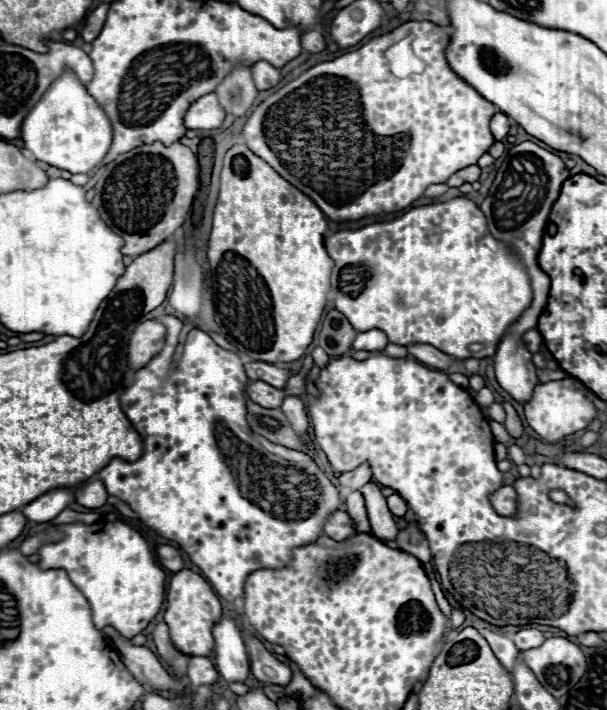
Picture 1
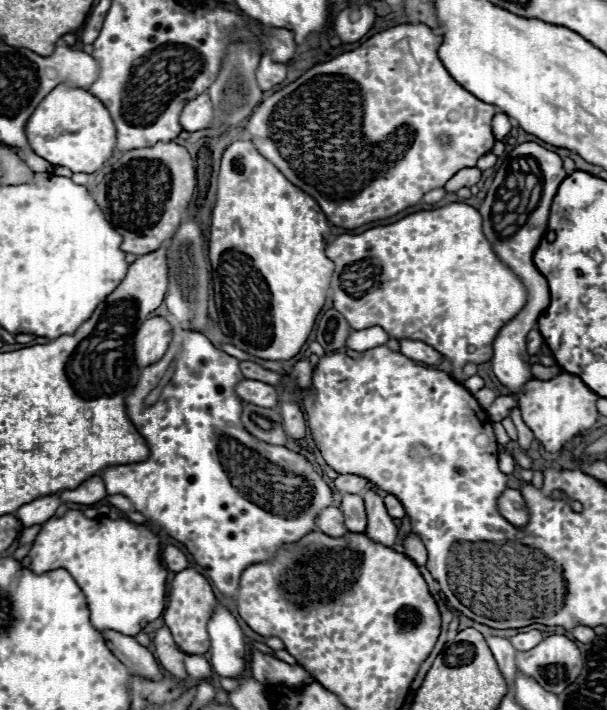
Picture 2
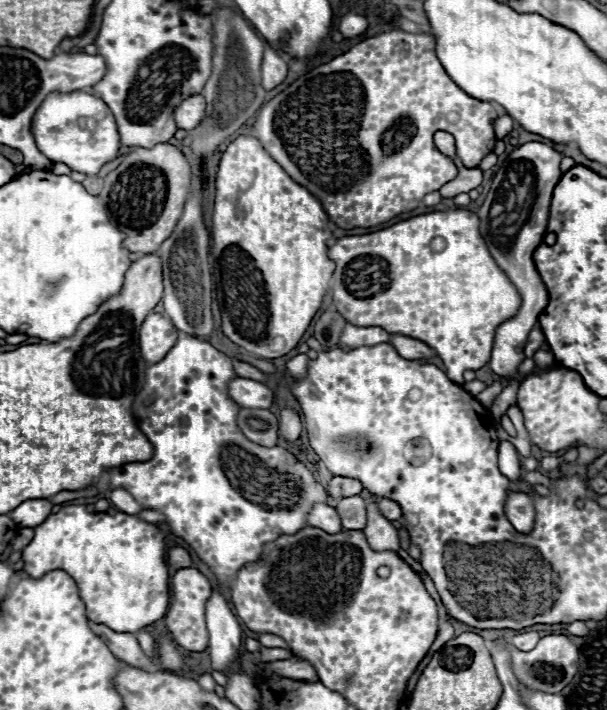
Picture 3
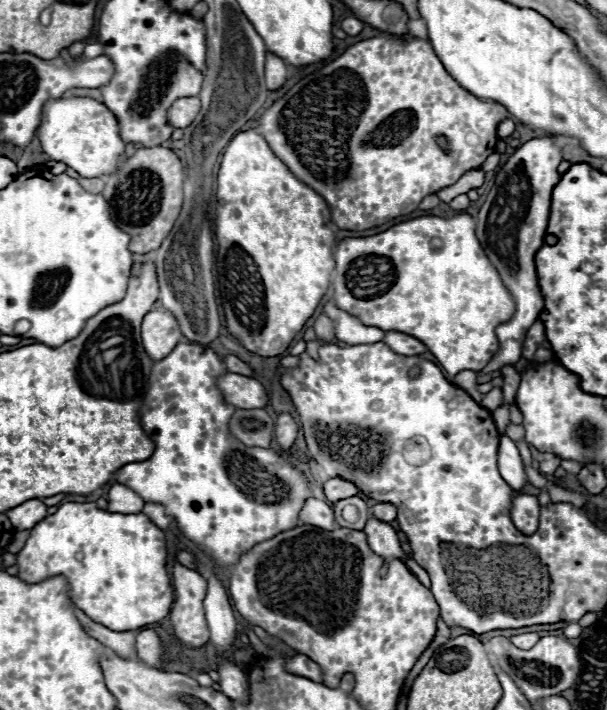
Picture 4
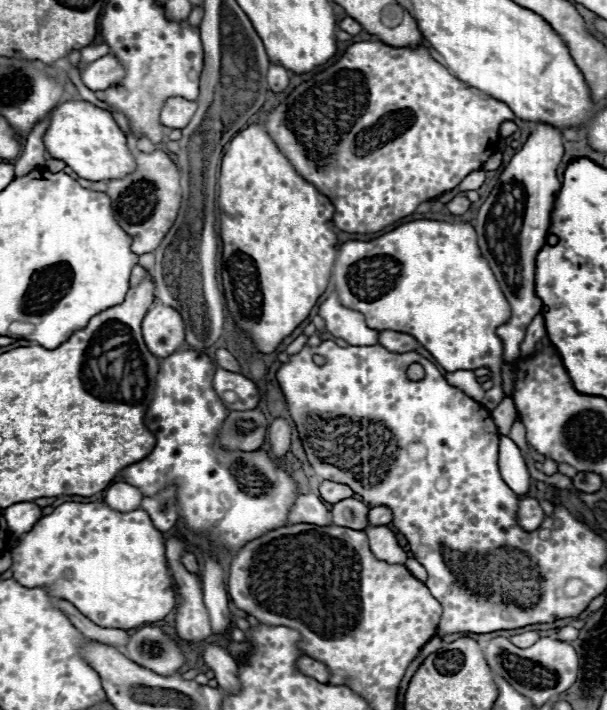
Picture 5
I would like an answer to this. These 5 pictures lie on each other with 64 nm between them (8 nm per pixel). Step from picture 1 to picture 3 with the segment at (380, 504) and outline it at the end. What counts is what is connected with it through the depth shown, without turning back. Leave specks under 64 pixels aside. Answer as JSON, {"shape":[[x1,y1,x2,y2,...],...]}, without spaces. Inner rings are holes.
{"shape":[[368,500,368,524,364,528,364,534,366,534,372,550,378,550,378,552,384,552,384,550,398,552,400,550,398,530,392,526,390,520,386,520,380,514,378,506,370,500]]}

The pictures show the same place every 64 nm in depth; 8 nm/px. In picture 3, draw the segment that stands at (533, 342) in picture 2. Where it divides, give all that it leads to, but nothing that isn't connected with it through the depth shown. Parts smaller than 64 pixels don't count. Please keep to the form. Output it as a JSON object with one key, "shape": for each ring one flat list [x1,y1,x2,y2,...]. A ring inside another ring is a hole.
{"shape":[[536,324,536,326,532,328,532,332,530,332,528,342,526,342,526,348,524,348,526,358,532,358,532,356,534,356,534,352,536,352,536,350,542,346,542,342,544,342,544,334,542,334,540,324]]}

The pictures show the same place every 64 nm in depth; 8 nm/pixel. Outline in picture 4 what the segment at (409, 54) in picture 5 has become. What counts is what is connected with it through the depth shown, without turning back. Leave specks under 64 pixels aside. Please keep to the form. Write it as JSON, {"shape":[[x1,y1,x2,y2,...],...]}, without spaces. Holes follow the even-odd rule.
{"shape":[[380,36,352,44,340,58,296,82,262,114,260,134,294,176,330,204,338,228,368,230,382,226,388,218,414,212,428,194,436,194,456,184,464,172,480,168,494,154,496,128,506,118,510,114,504,106,468,94,444,70,428,40],[438,136,448,140,448,150,438,146]]}

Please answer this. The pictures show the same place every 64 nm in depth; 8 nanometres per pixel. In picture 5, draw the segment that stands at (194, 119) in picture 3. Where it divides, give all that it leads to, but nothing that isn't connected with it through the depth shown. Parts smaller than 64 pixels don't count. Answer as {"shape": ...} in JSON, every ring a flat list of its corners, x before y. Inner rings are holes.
{"shape":[[168,98,160,110,160,122,166,128,182,130,190,122,194,112,196,112,196,102,184,98]]}

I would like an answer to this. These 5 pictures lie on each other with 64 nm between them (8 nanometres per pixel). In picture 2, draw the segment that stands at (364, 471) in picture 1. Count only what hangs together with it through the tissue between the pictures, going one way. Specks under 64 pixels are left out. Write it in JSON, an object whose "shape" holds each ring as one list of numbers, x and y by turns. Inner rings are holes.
{"shape":[[340,474,334,482,332,488,342,494,360,494,366,488,366,480,356,474]]}

